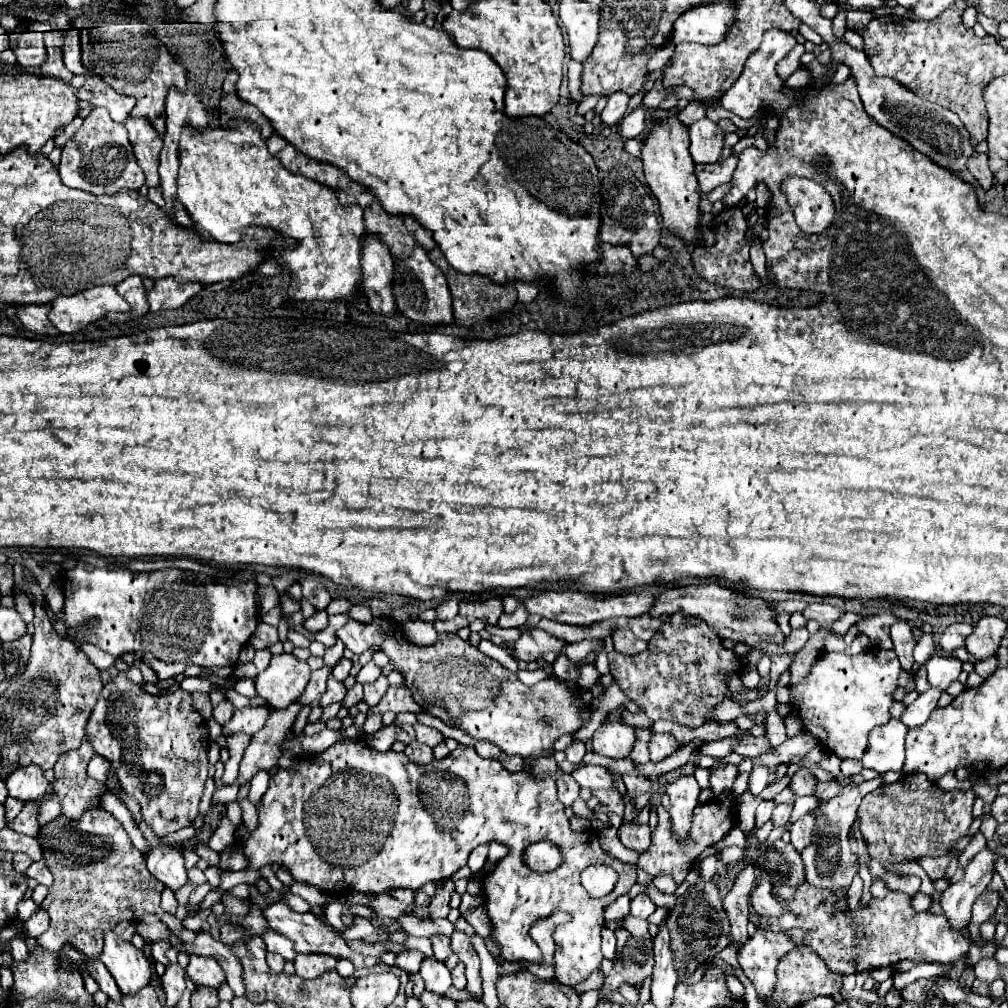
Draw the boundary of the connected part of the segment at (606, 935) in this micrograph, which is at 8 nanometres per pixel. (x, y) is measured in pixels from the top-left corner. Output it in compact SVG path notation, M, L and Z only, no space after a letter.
M602 929L602 955L606 959L614 959L616 955L616 937L614 937L614 931L610 929Z

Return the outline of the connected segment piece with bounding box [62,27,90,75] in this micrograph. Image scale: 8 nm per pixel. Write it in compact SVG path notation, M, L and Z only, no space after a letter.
M66 29L64 31L64 45L62 45L62 59L64 65L76 75L76 73L90 73L82 63L80 63L80 33L78 29Z

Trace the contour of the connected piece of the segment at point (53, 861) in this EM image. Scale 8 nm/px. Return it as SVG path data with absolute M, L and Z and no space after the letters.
M90 809L76 823L60 815L56 821L42 827L38 843L54 875L54 883L40 905L50 915L50 929L38 937L44 949L60 951L64 943L70 941L84 955L98 957L106 929L114 929L120 921L138 921L148 913L166 923L181 940L191 942L196 938L197 933L186 929L181 920L162 911L160 895L164 883L148 873L144 855L132 845L122 823L106 809Z

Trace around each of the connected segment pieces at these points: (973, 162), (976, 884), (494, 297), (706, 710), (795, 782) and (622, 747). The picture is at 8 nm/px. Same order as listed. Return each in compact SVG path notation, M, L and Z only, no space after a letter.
M974 153L974 155L966 161L966 169L974 175L974 179L980 183L980 187L982 187L984 191L988 191L988 189L992 187L992 171L988 169L986 155Z
M988 847L978 851L974 859L966 865L964 877L958 883L952 883L942 893L942 909L944 917L952 925L954 931L966 927L970 923L970 909L976 901L976 897L988 887L994 875L994 863L998 861L998 855L990 851Z
M434 247L430 253L430 259L434 265L440 267L440 271L446 275L448 279L448 287L450 287L450 293L454 297L452 301L452 307L454 307L454 319L466 327L472 327L474 323L484 323L488 321L488 317L494 317L498 313L504 313L508 311L514 303L516 303L516 289L514 289L514 283L504 283L504 285L498 285L494 281L490 281L488 277L482 277L482 275L462 275L458 271L454 271L448 261L444 259L442 251L438 247Z
M674 613L660 627L656 637L648 643L648 649L638 655L608 653L610 675L618 687L634 701L650 719L668 719L686 727L700 727L708 721L710 711L724 699L726 679L724 673L736 673L738 657L720 645L714 635L710 639L708 627L694 627L692 617Z
M798 771L796 775L792 775L788 789L792 789L796 795L812 795L816 783L818 781L808 771Z
M616 707L606 713L606 719L592 735L592 751L598 755L624 759L634 745L634 727L622 723L622 709Z

